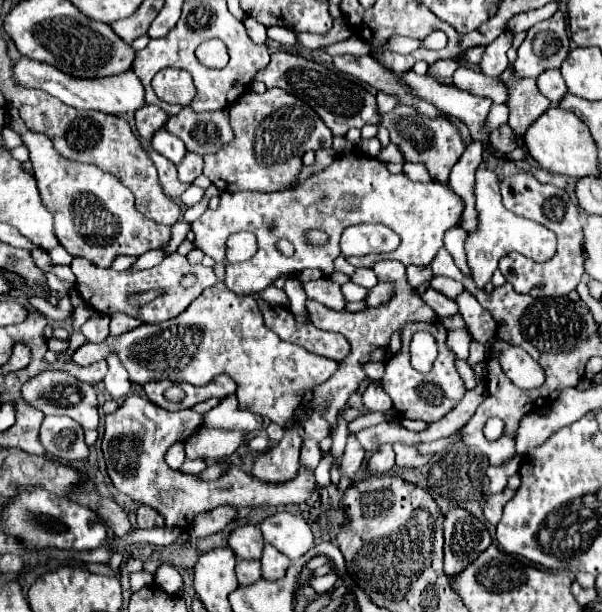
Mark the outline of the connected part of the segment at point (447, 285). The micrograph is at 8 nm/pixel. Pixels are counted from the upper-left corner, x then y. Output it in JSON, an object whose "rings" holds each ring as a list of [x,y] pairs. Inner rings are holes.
{"rings":[[[433,277],[431,287],[433,287],[435,291],[441,291],[443,295],[447,295],[449,299],[455,299],[455,297],[463,291],[463,285],[461,285],[459,281],[449,279],[449,277]]]}

